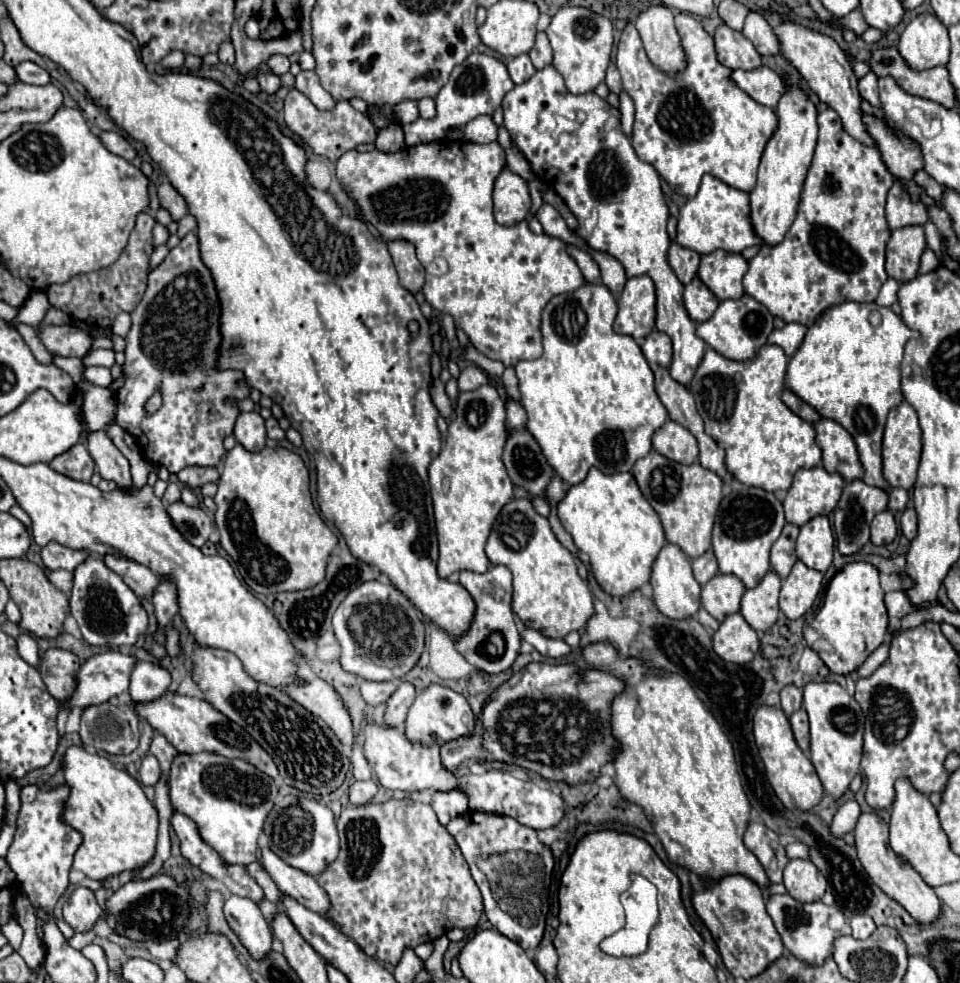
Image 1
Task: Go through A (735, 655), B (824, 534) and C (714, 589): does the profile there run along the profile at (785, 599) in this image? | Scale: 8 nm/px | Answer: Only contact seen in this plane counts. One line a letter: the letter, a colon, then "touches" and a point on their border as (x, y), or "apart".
A: apart
B: touches (810, 567)
C: apart

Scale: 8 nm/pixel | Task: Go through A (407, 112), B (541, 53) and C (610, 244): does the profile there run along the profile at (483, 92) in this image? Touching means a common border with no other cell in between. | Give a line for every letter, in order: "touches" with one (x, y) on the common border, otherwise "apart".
A: touches (411, 121)
B: apart
C: touches (506, 93)

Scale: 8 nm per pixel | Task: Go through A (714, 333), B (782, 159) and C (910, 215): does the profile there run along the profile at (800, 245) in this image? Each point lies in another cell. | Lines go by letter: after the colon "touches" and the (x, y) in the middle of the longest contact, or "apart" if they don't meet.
A: touches (760, 303)
B: touches (801, 189)
C: touches (885, 207)

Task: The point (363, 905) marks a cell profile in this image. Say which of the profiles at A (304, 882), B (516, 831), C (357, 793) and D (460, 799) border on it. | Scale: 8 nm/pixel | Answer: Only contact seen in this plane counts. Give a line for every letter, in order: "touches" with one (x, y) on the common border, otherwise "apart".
A: touches (326, 893)
B: touches (469, 869)
C: touches (360, 804)
D: touches (436, 814)

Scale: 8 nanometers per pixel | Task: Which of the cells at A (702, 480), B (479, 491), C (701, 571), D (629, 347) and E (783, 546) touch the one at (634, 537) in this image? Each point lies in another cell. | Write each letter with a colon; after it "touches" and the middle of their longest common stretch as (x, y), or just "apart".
A: touches (650, 505)
B: apart
C: apart
D: touches (600, 471)
E: apart

